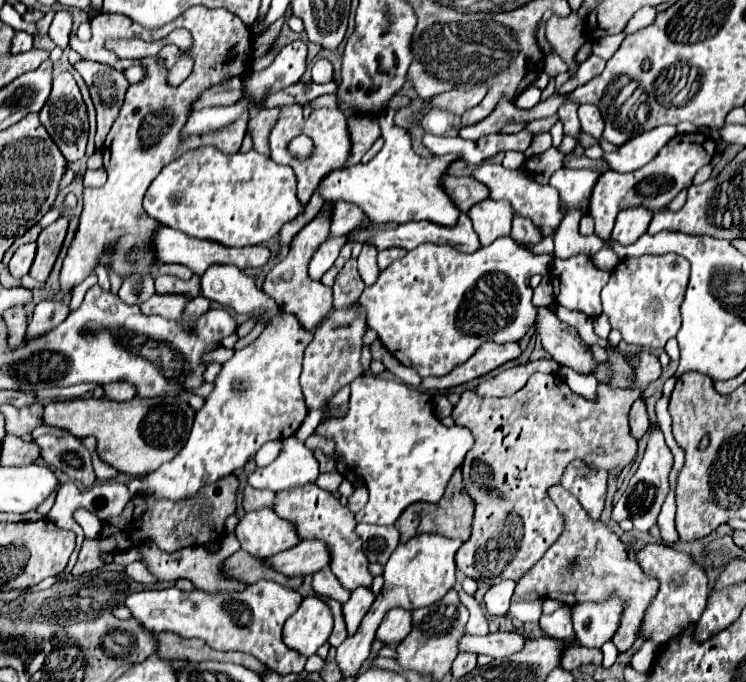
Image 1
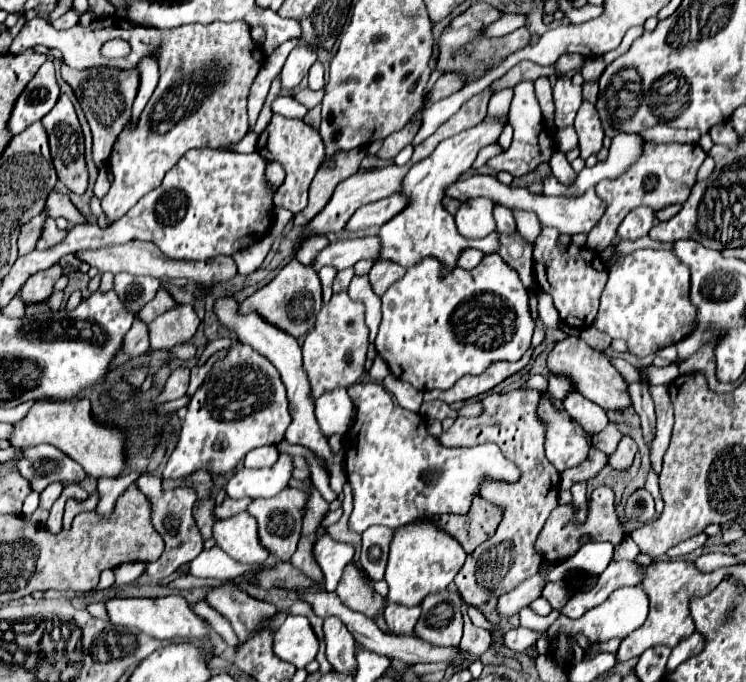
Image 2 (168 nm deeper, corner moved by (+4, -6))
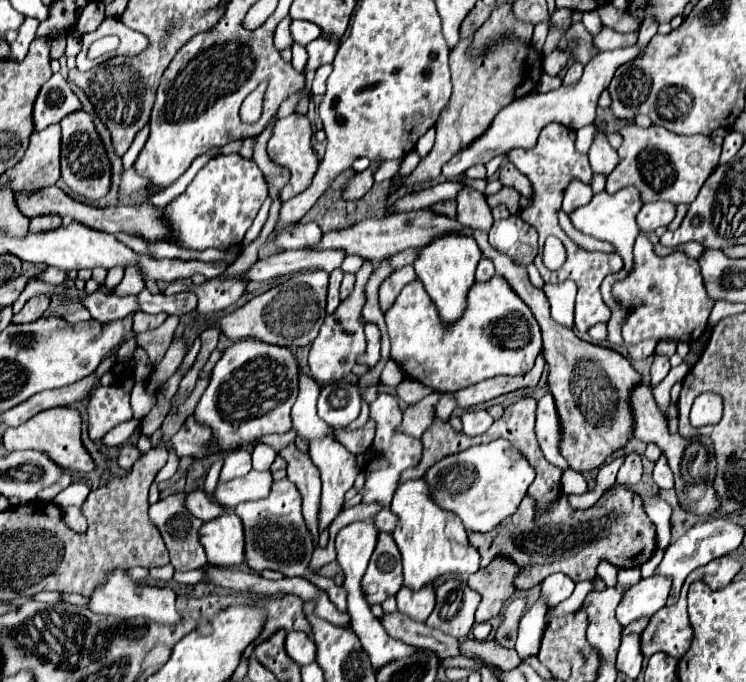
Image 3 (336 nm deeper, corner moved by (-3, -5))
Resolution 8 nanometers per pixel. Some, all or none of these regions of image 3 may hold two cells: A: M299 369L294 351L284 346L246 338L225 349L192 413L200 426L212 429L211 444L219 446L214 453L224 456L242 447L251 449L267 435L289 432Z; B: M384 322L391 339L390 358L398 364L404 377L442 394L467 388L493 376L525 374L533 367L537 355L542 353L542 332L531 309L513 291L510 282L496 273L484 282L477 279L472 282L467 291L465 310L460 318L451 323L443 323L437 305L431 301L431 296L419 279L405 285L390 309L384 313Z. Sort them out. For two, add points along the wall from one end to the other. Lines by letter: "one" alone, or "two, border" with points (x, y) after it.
A: one
B: one

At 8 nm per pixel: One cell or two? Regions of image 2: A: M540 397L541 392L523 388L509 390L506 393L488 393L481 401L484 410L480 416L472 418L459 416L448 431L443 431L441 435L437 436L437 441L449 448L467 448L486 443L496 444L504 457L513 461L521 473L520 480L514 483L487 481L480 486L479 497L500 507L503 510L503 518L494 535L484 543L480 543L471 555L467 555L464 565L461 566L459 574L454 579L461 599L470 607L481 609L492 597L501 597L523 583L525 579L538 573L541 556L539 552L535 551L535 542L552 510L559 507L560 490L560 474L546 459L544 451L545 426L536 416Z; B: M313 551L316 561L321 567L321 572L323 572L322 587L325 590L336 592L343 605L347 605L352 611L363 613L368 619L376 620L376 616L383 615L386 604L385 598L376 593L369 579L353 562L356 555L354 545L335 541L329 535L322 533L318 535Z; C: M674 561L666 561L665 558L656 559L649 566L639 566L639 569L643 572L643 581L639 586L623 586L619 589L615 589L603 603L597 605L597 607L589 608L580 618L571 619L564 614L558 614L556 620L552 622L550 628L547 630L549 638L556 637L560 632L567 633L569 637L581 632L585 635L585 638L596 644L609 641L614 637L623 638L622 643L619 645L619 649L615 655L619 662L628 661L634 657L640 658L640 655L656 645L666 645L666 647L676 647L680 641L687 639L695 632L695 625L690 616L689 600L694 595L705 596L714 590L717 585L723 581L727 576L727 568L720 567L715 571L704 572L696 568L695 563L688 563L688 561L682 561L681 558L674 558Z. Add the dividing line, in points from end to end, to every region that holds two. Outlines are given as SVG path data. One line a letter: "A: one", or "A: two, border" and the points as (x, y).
A: one
B: two, border (352, 563), (344, 569), (336, 591)
C: two, border (640, 585), (648, 598), (648, 614), (640, 626), (623, 638)

